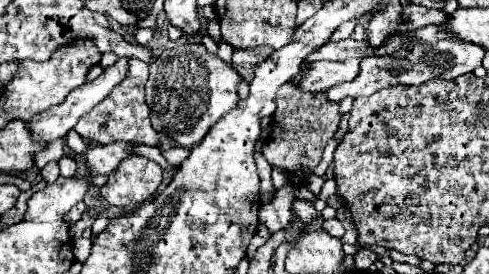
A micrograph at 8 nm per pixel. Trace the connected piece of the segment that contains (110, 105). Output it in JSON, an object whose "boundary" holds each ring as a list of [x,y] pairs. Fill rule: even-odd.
{"boundary":[[[132,58],[130,68],[128,68],[128,76],[98,106],[94,106],[88,114],[84,114],[78,120],[74,130],[80,136],[102,142],[102,144],[104,142],[116,142],[116,140],[130,140],[136,144],[158,146],[158,134],[150,126],[150,108],[146,104],[146,92],[144,92],[144,84],[148,80],[148,64],[146,62],[138,64],[138,62],[140,60]],[[132,62],[136,62],[136,66]]]}

